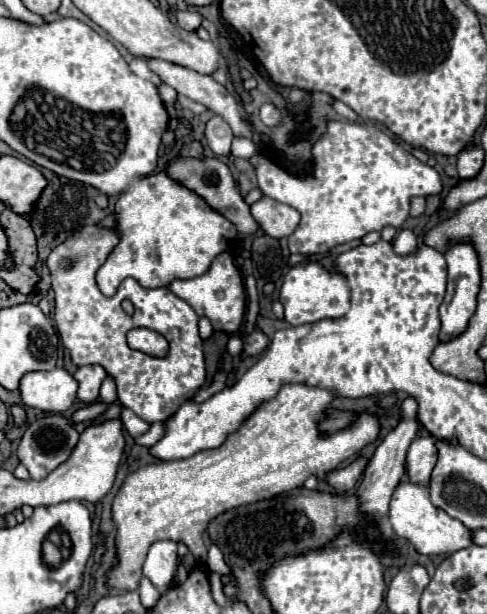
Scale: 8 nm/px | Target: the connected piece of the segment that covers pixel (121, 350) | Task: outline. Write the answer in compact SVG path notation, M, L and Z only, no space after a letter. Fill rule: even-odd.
M87 225L61 245L57 245L47 259L47 267L53 279L55 291L55 323L63 345L69 349L73 363L93 365L99 363L117 383L121 405L129 407L135 415L147 423L167 421L175 415L181 403L193 399L199 387L205 383L205 359L203 341L197 329L197 313L167 287L145 289L137 281L123 281L113 297L105 297L97 283L95 271L105 263L109 251L117 245L117 235L111 229ZM123 299L133 301L133 315L127 315L121 307ZM133 327L153 329L169 343L169 351L163 357L155 357L127 345L127 331Z

